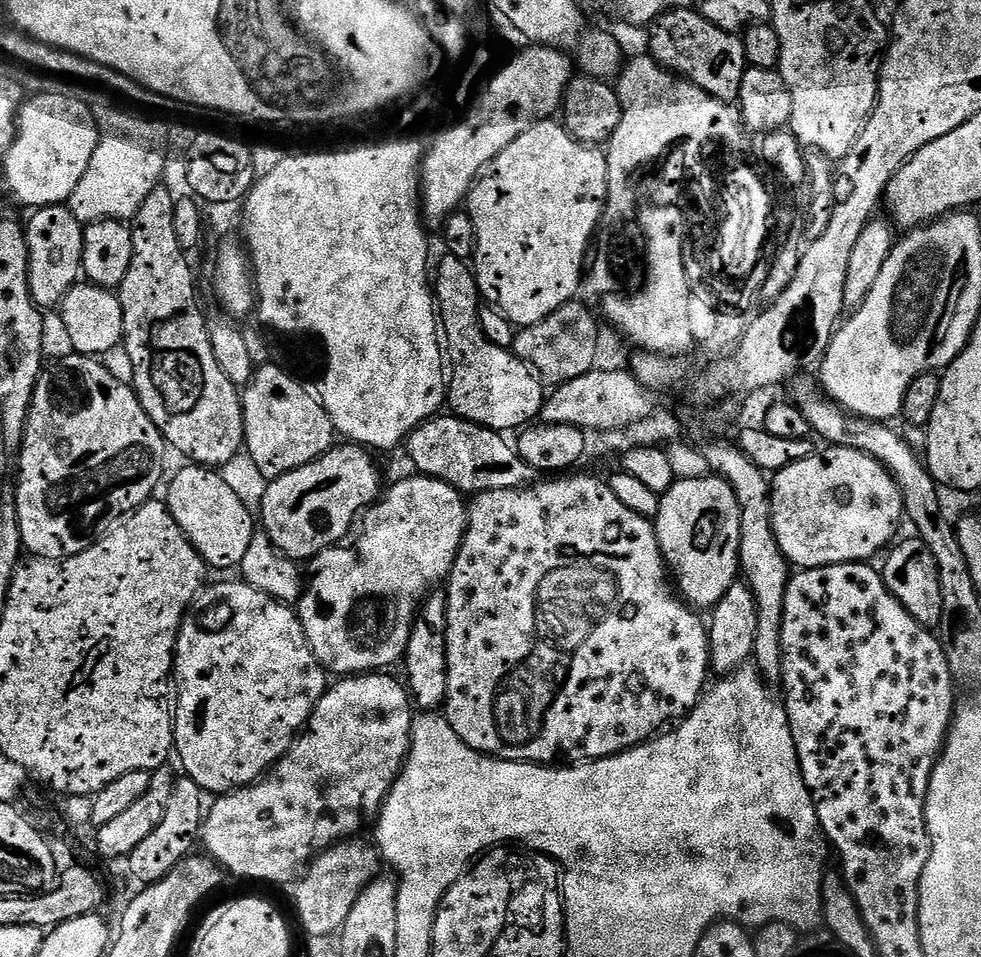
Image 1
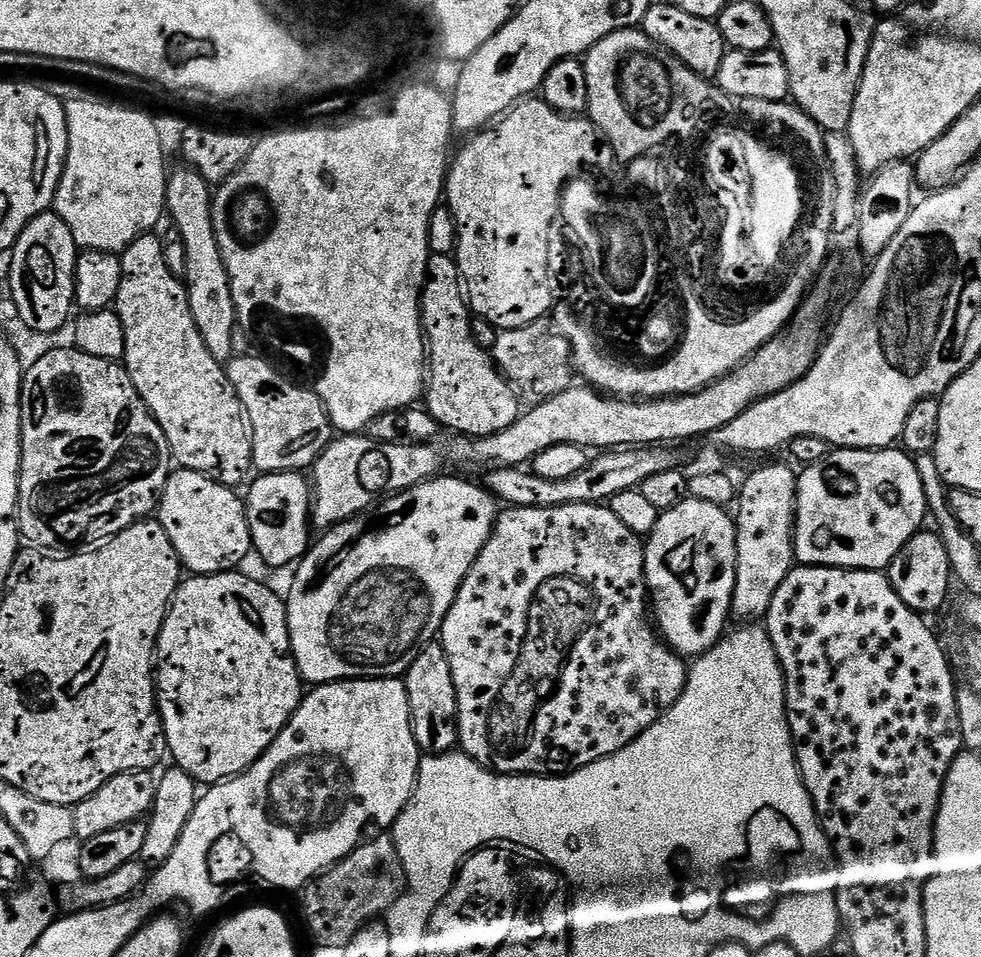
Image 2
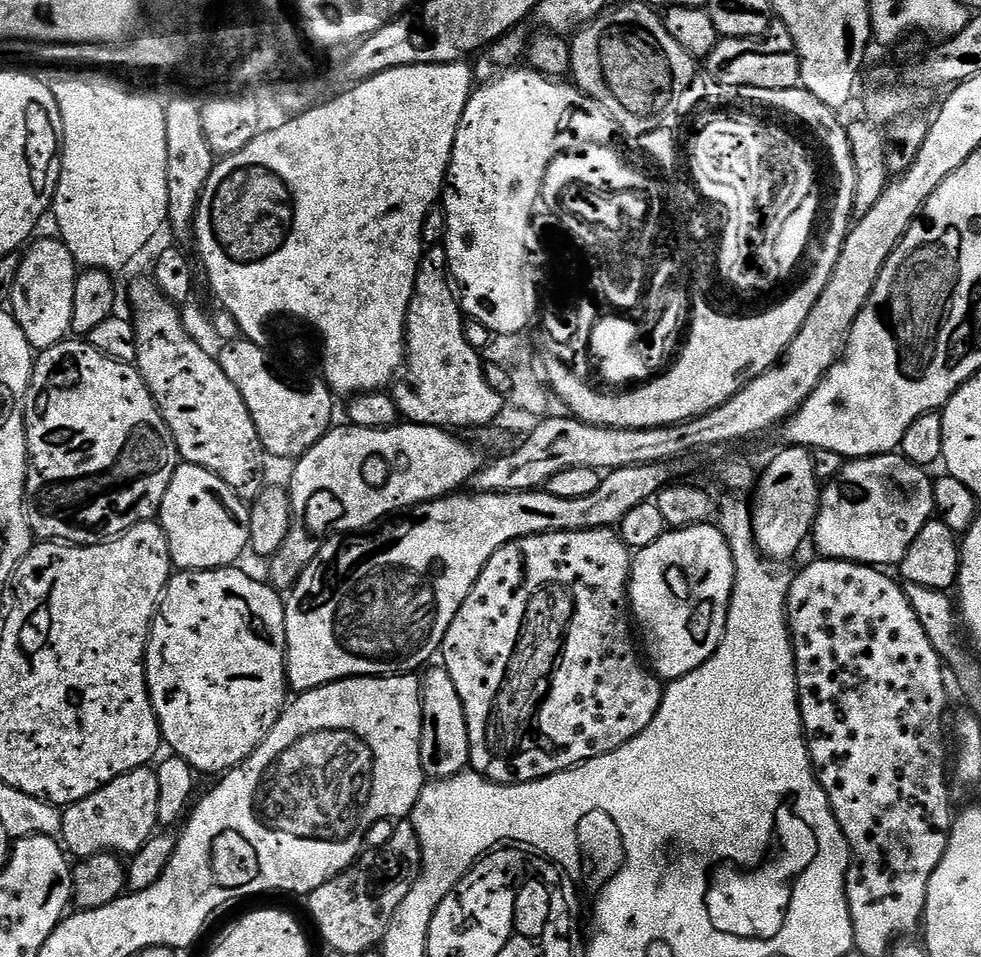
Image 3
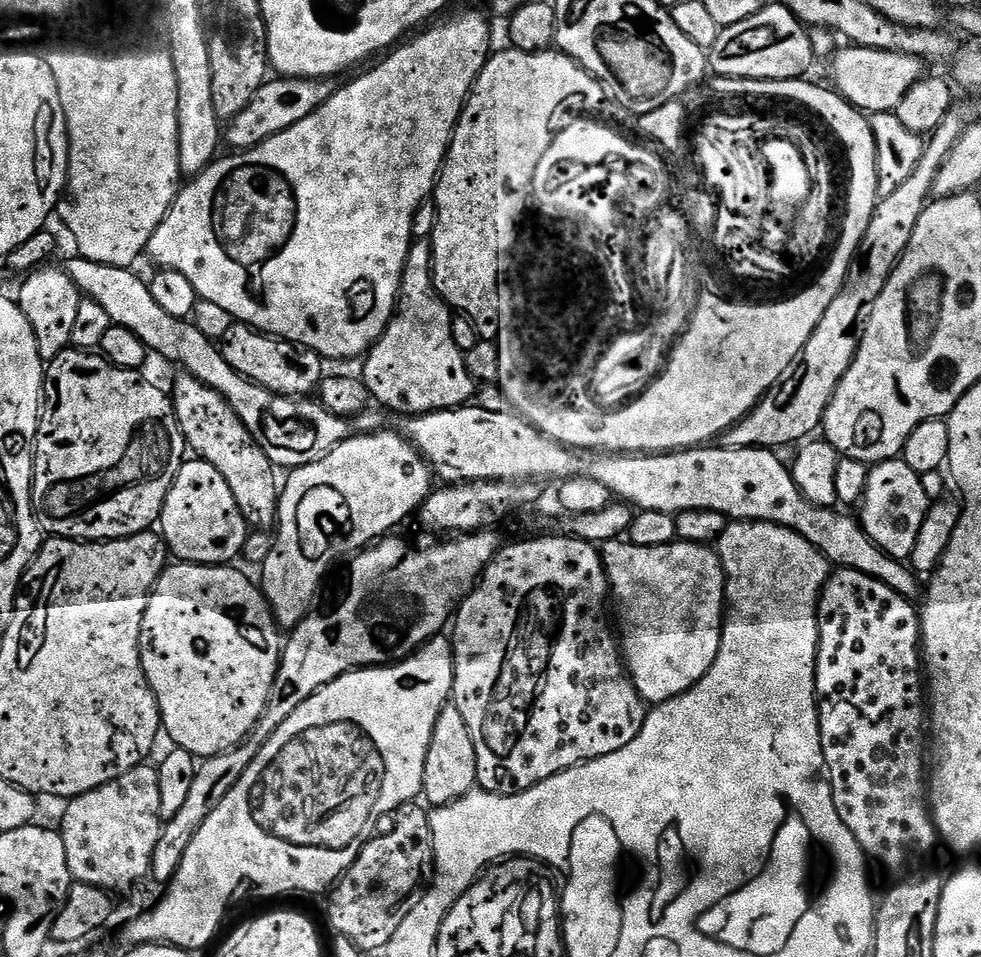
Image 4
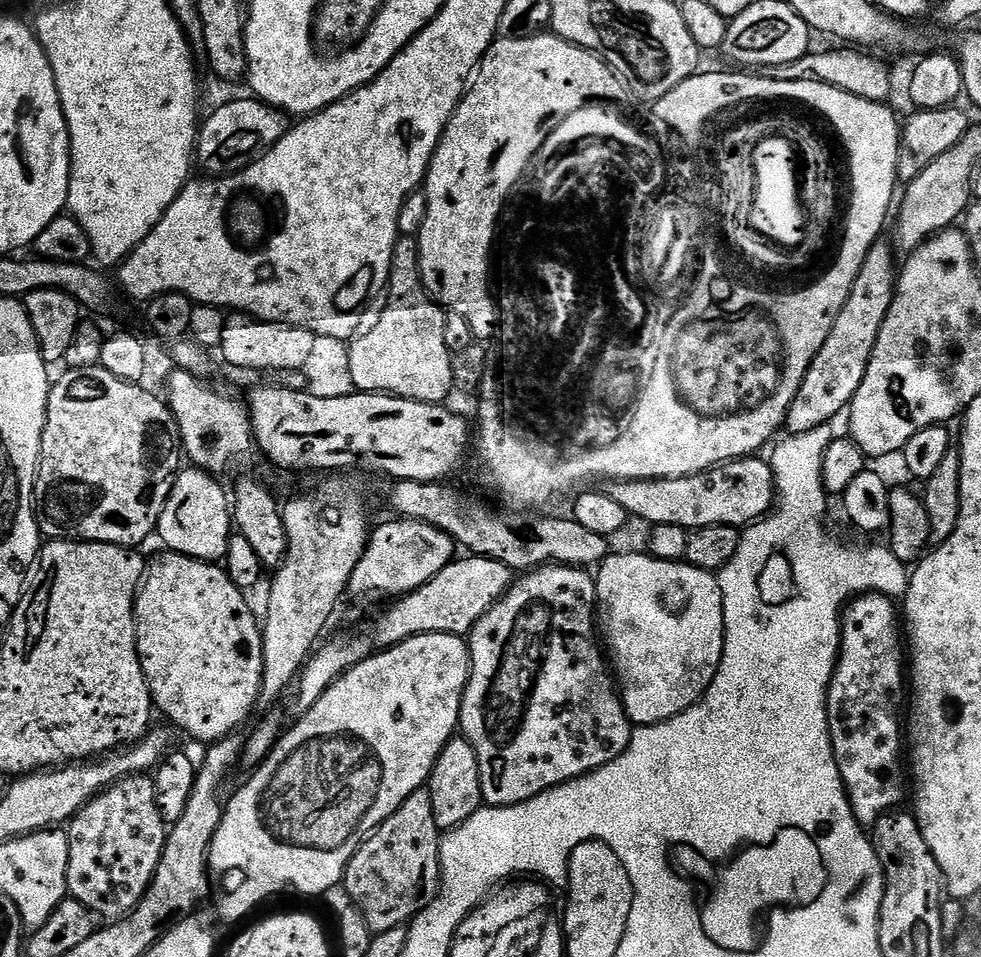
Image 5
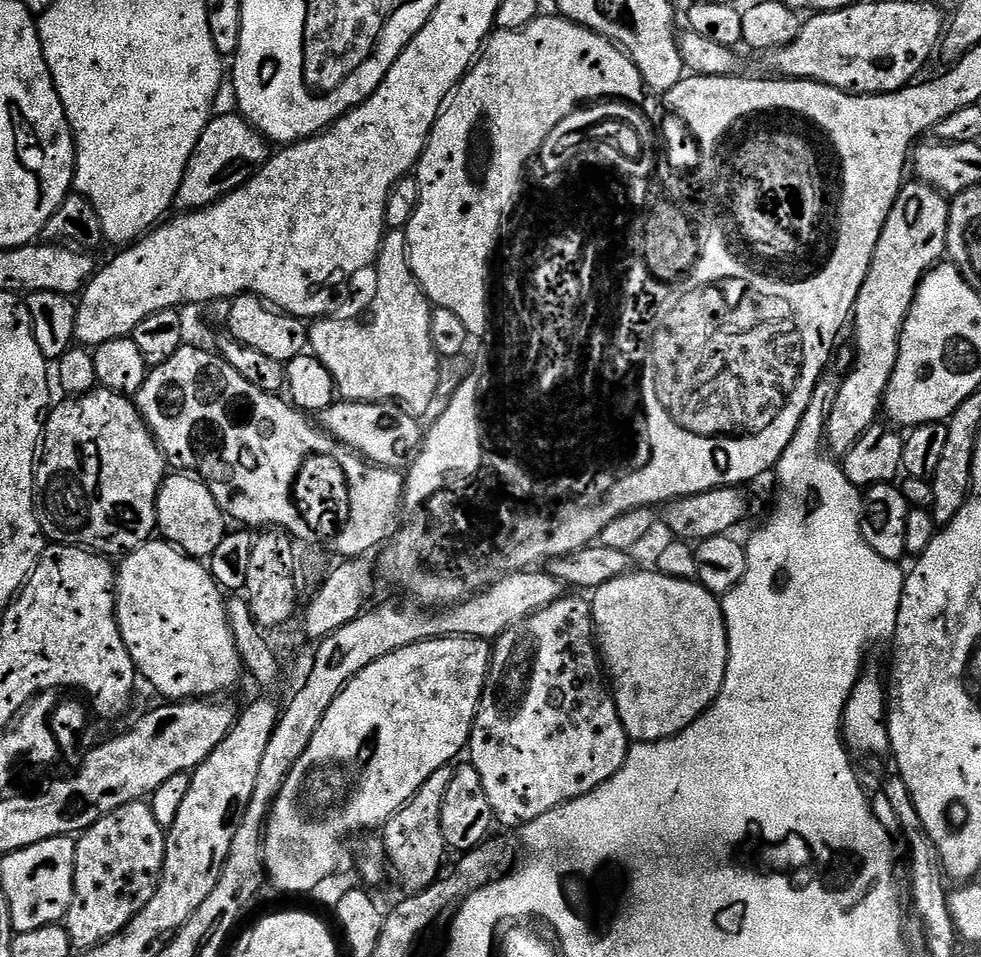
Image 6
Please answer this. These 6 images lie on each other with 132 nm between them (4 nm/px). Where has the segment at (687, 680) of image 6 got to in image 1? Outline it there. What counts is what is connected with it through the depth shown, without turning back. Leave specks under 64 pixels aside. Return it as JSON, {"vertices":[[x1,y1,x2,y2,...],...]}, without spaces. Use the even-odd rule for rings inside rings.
{"vertices":[[715,474,677,480,670,486,670,490,661,496,660,509,654,517,654,523,660,552,664,555,667,571,678,585,679,595,693,609,712,609,722,598,722,594,726,594,726,590,730,590,730,586,737,583,740,571,740,507,732,484]]}

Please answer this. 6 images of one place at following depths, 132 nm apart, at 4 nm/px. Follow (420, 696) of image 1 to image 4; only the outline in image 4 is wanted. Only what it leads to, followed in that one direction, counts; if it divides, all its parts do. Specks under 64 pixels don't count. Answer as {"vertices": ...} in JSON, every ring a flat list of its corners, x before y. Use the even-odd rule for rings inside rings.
{"vertices":[[449,702,442,714,438,714,438,722,434,722,434,734,430,738,430,750,426,750,420,791,432,808,441,808,473,791,477,787,477,778,478,754,474,754,474,738,470,738,470,729,462,714,458,714,456,705]]}

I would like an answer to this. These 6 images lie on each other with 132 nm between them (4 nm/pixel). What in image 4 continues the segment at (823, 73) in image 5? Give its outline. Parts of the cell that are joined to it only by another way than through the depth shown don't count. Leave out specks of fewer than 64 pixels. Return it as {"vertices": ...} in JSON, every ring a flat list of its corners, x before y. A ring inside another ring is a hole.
{"vertices":[[844,46,839,52,840,49,830,60,831,87,865,114,895,112,898,102,902,102,912,87,926,76,925,61,918,56,855,46]]}

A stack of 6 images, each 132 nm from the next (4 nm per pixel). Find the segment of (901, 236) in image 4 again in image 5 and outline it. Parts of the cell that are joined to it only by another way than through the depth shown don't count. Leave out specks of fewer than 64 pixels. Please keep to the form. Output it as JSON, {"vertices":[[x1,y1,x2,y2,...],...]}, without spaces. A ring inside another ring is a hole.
{"vertices":[[877,240,875,246,866,254,866,262,862,262,862,270,858,270,858,278,854,278,850,298,846,298,846,306,842,306,822,350,818,350,818,354,810,362,806,378,794,402,788,407,786,428,789,433,795,434,831,425,831,420,840,411,843,413,851,405,854,394,858,394,858,386,862,386,862,378,866,378,866,366,878,342,882,322,896,293,897,253,893,245,889,241,888,245,886,240]]}

